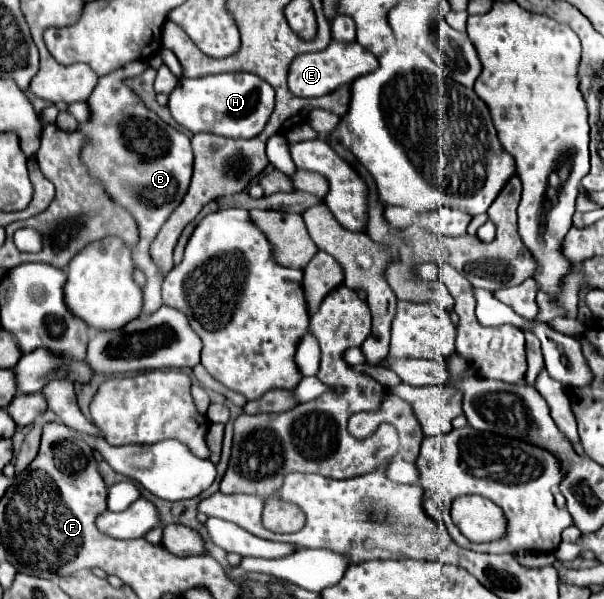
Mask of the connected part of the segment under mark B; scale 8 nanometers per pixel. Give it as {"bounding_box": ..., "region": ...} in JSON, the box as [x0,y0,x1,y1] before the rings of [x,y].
{"bounding_box":[80,60,194,316],"region":[[[136,60],[106,76],[100,76],[94,92],[88,98],[92,118],[86,124],[80,124],[80,130],[88,136],[88,144],[82,150],[82,162],[88,166],[90,174],[104,184],[104,190],[110,194],[110,198],[132,212],[140,228],[140,242],[134,246],[134,262],[148,280],[144,288],[142,316],[152,314],[162,306],[164,276],[150,258],[150,244],[168,216],[184,200],[194,164],[190,138],[160,120],[124,84],[126,78],[138,76],[146,68],[146,60]]]}

